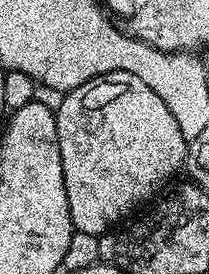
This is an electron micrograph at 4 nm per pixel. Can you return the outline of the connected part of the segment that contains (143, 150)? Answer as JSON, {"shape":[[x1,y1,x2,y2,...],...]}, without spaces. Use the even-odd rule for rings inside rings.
{"shape":[[113,71,94,77,81,83,81,87,66,90,62,97,63,102,59,109,57,105,54,114,71,224,78,232,80,229,83,233,102,235,114,230,122,222,119,220,138,205,150,202,164,188,162,185,178,169,180,172,184,168,188,138,181,135,177,119,173,119,169,107,165,107,165,99,141,83,137,75,129,75,129,71]]}

